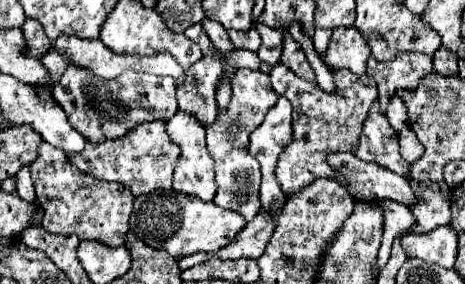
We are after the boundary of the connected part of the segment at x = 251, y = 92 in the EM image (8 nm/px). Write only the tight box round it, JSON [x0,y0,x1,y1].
[207,69,279,221]

